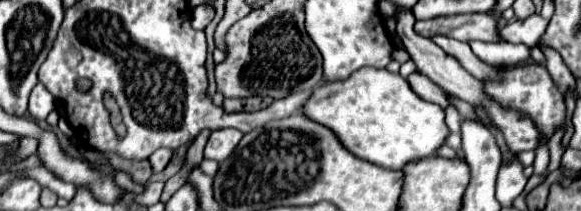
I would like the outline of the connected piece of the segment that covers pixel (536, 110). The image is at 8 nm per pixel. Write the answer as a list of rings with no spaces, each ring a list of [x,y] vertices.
[[[527,65],[527,67],[517,67],[517,69],[501,69],[499,71],[503,81],[485,81],[485,91],[493,95],[495,99],[501,99],[505,107],[517,107],[519,111],[525,111],[539,127],[543,141],[535,151],[533,163],[534,174],[544,174],[550,161],[547,141],[553,135],[553,131],[561,125],[565,125],[565,101],[561,95],[557,95],[557,89],[553,87],[553,81],[549,79],[549,73],[545,71],[543,65]]]

